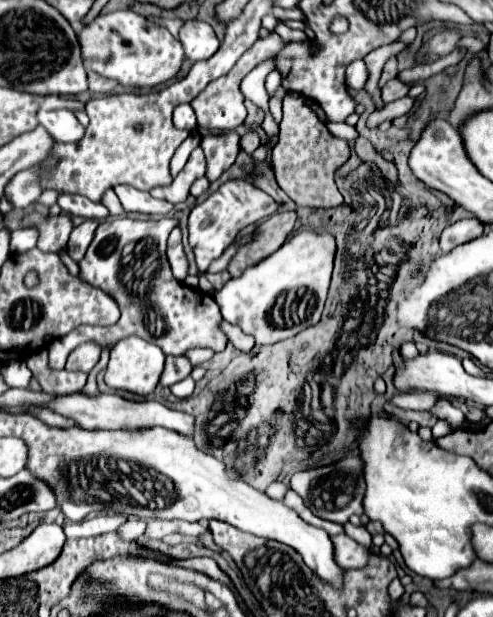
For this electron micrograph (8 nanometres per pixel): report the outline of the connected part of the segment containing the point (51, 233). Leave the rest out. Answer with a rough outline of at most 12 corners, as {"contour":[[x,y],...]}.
{"contour":[[65,214],[23,220],[39,230],[37,248],[53,254],[67,248],[73,228]]}

